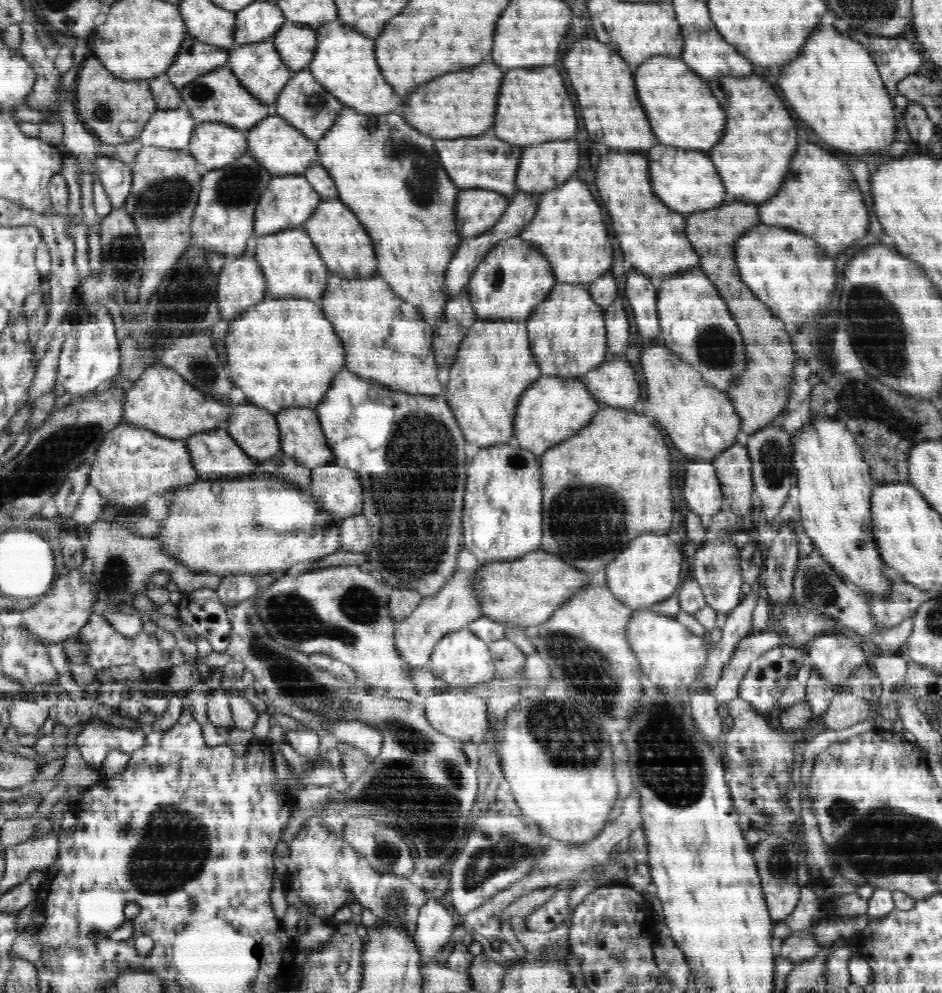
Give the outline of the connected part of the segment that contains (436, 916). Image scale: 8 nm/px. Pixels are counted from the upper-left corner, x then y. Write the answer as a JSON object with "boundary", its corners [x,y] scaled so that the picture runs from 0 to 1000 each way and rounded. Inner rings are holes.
{"boundary":[[[458,910],[446,914],[442,937],[437,942],[448,962],[461,964],[468,958],[484,933],[480,923],[472,912]]]}

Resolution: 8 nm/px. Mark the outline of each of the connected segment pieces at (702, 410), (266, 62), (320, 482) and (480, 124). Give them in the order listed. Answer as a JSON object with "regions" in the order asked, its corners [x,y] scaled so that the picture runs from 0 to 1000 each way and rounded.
{"regions":[[[[697,342],[687,343],[680,354],[682,373],[686,385],[688,405],[684,415],[696,421],[701,429],[709,435],[711,443],[720,453],[724,453],[735,464],[757,465],[771,452],[781,446],[781,437],[786,435],[786,418],[781,415],[780,407],[773,401],[770,394],[762,393],[753,388],[732,367],[725,365],[711,351]]],[[[290,38],[258,47],[246,47],[244,53],[244,63],[241,65],[243,69],[254,78],[255,85],[259,86],[263,93],[280,103],[291,104],[312,74],[305,64],[301,64]]],[[[352,465],[331,472],[331,498],[343,513],[366,523],[385,516],[385,488],[381,476]]],[[[505,64],[493,73],[478,73],[476,77],[467,77],[459,81],[459,85],[450,85],[446,93],[437,95],[437,101],[429,105],[429,109],[424,115],[432,121],[433,125],[443,129],[444,132],[461,137],[465,140],[483,140],[486,138],[501,138],[514,135],[516,131],[522,131],[524,119],[527,119],[527,103],[531,97],[531,87],[533,87],[535,73],[527,64]]]]}

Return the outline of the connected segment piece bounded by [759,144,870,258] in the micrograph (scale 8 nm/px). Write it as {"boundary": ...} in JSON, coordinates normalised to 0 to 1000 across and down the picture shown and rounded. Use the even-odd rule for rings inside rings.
{"boundary":[[[864,145],[849,147],[830,197],[806,205],[809,226],[854,236],[866,242],[874,253],[879,254],[878,258],[885,260],[921,236],[921,218],[921,207],[917,205],[917,197],[904,179],[902,169],[892,159],[881,157]]]}

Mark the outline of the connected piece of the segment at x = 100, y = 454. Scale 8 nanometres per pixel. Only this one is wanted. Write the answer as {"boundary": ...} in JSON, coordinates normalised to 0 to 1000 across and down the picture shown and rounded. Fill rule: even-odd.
{"boundary":[[[130,424],[123,431],[113,436],[108,447],[104,450],[98,465],[94,487],[104,492],[110,505],[123,512],[138,512],[142,508],[155,506],[159,499],[173,497],[187,489],[197,490],[210,484],[211,475],[204,467],[202,448],[199,442],[185,443],[182,440],[173,440],[158,431],[149,430]]]}

